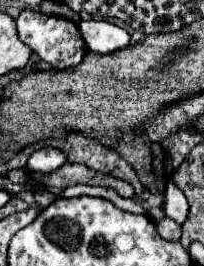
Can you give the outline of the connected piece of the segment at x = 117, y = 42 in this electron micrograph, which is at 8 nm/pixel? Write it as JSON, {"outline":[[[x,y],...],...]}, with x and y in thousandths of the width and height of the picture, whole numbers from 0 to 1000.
{"outline":[[[520,75],[392,83],[392,120],[431,180],[480,203],[539,203],[539,195],[598,188],[637,158],[637,128],[608,105]]]}

